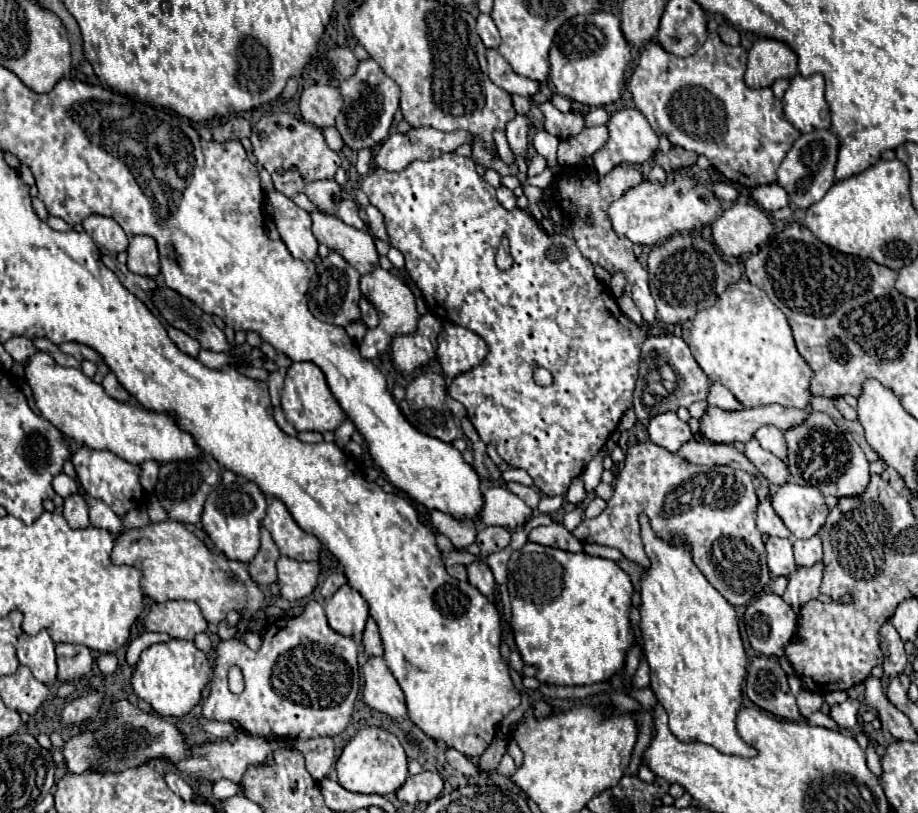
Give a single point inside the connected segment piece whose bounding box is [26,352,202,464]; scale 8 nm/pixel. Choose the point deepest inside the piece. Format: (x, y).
(77, 406)

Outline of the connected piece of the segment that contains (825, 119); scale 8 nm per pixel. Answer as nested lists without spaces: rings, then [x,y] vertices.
[[[796,76],[784,98],[784,118],[800,132],[812,132],[830,128],[830,110],[824,100],[824,78],[814,76]]]

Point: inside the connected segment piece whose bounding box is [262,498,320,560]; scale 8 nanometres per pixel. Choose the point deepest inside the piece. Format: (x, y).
(292, 541)

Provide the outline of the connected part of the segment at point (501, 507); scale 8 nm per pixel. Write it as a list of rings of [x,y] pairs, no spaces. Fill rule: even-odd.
[[[484,488],[484,506],[478,514],[484,526],[504,526],[504,528],[518,528],[524,526],[532,518],[532,510],[526,506],[524,500],[512,496],[506,488]]]

